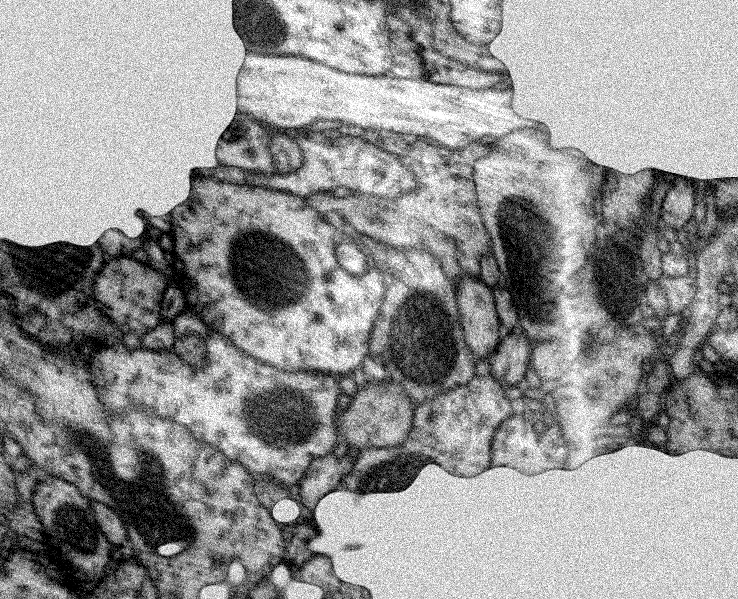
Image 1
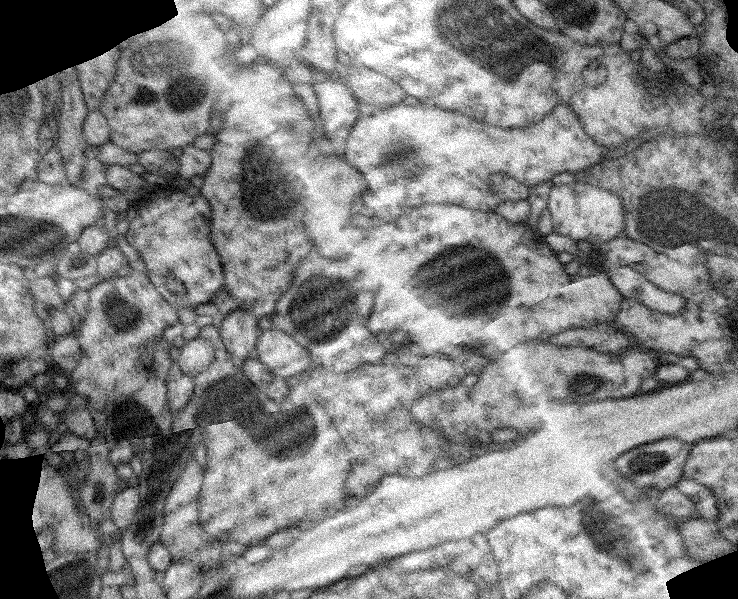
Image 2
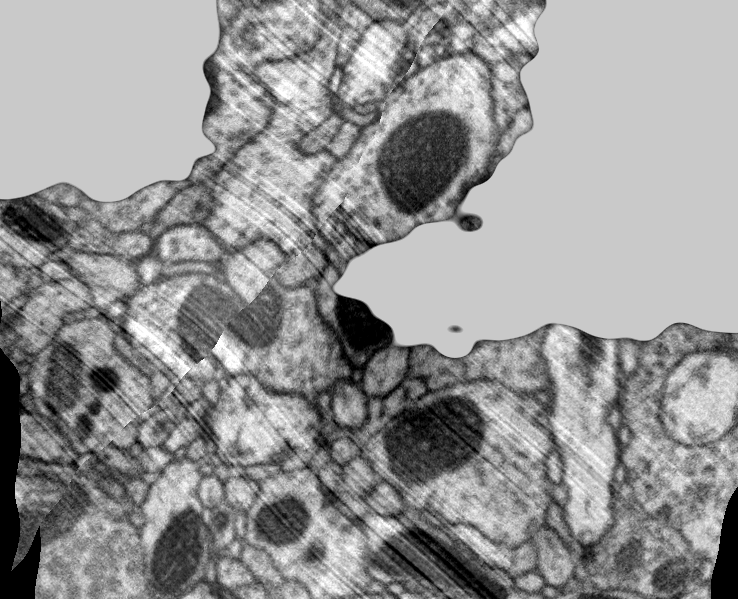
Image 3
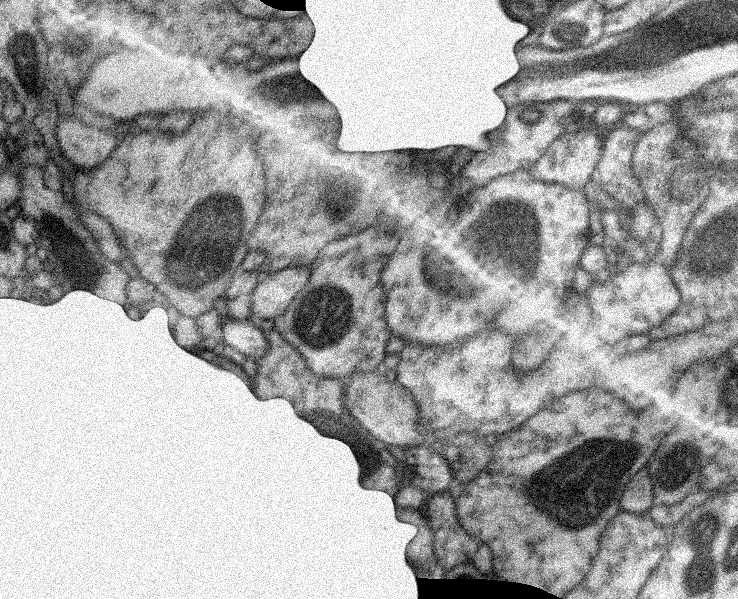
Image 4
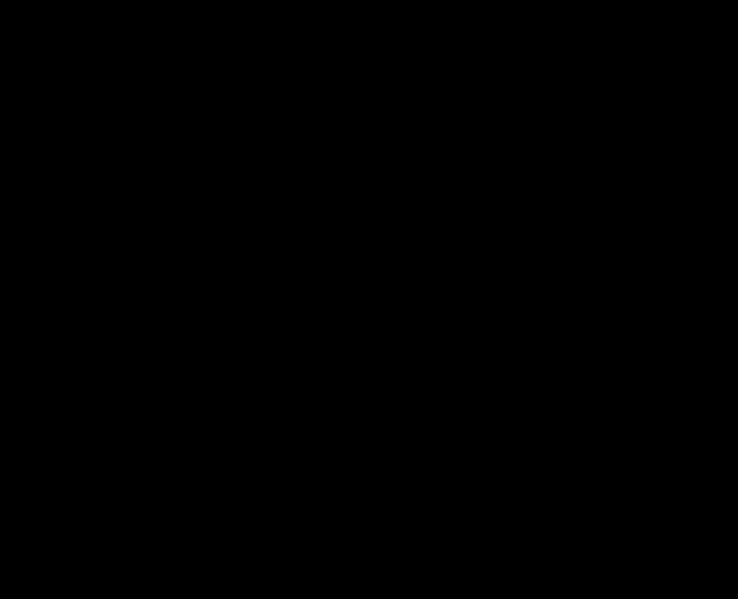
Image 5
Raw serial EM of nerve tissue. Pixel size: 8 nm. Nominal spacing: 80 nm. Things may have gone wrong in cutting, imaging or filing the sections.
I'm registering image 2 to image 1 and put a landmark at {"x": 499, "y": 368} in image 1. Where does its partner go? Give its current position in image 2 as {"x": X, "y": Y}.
{"x": 244, "y": 328}

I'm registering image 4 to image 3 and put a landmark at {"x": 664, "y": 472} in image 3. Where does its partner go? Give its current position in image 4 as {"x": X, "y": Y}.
{"x": 195, "y": 16}

